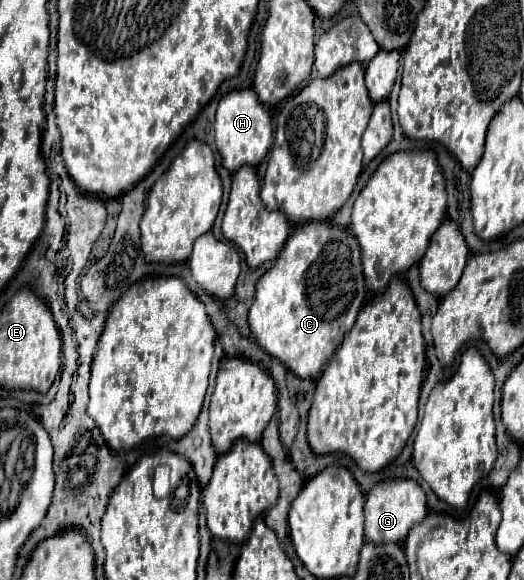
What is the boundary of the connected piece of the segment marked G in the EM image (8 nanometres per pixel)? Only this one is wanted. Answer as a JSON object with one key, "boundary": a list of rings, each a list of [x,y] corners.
{"boundary":[[[388,479],[372,487],[364,505],[366,515],[366,541],[374,545],[402,543],[408,531],[428,515],[426,495],[422,487],[412,479]]]}

